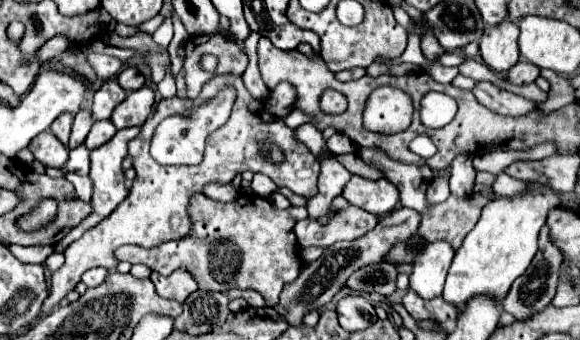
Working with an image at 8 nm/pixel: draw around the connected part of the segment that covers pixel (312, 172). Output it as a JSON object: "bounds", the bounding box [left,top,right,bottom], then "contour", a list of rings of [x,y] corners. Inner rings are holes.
{"bounds":[42,76,320,314],"contour":[[[222,76],[222,78],[214,78],[214,80],[208,80],[208,82],[206,82],[206,86],[204,86],[204,90],[202,90],[202,94],[200,94],[200,96],[198,96],[198,98],[196,98],[196,100],[194,100],[194,102],[192,102],[192,100],[188,100],[188,98],[178,98],[178,96],[172,96],[172,98],[166,98],[166,100],[160,100],[160,102],[158,102],[158,106],[156,106],[156,108],[154,108],[154,112],[152,112],[152,114],[150,114],[150,118],[148,118],[148,120],[146,120],[146,122],[144,122],[144,126],[142,126],[142,130],[140,130],[140,134],[138,134],[138,136],[136,136],[136,138],[134,138],[134,140],[132,140],[132,142],[128,142],[128,154],[132,154],[132,158],[134,158],[134,170],[136,170],[136,178],[134,178],[134,182],[132,182],[132,188],[130,188],[130,192],[128,192],[128,196],[126,196],[126,198],[124,198],[124,202],[120,202],[120,206],[118,206],[118,208],[116,208],[116,210],[114,210],[114,212],[112,212],[112,214],[110,214],[110,216],[108,216],[108,218],[104,218],[104,220],[102,220],[102,222],[100,222],[100,224],[98,224],[98,226],[94,226],[94,228],[90,228],[90,230],[88,230],[88,232],[86,232],[86,234],[84,234],[84,236],[82,236],[82,238],[78,238],[78,240],[76,240],[76,242],[72,242],[72,244],[70,244],[70,246],[68,246],[68,252],[64,252],[64,256],[66,256],[66,262],[64,262],[64,266],[62,266],[62,268],[60,268],[60,270],[56,270],[56,272],[54,272],[54,274],[52,274],[52,286],[50,286],[50,296],[48,296],[48,298],[46,298],[46,302],[44,302],[44,308],[42,308],[42,314],[46,314],[46,312],[50,312],[50,310],[52,310],[52,308],[54,308],[54,306],[58,306],[58,302],[60,302],[60,300],[62,300],[62,298],[64,298],[64,296],[66,296],[66,294],[68,294],[68,292],[70,292],[70,290],[74,290],[74,286],[76,286],[76,284],[78,284],[78,282],[80,282],[80,276],[82,276],[82,274],[84,274],[84,272],[86,272],[86,270],[88,270],[88,268],[94,268],[94,266],[106,266],[106,268],[108,268],[108,270],[114,270],[114,268],[116,268],[116,266],[118,266],[118,260],[116,260],[116,256],[114,256],[114,252],[116,252],[116,250],[118,250],[118,248],[120,248],[120,246],[124,246],[124,244],[138,244],[138,246],[144,246],[144,248],[152,248],[152,246],[158,246],[158,244],[162,244],[162,242],[168,242],[168,240],[180,240],[180,238],[184,238],[184,236],[186,236],[186,234],[188,234],[188,232],[190,232],[190,230],[192,230],[192,218],[190,218],[190,214],[188,214],[188,206],[190,206],[190,198],[192,198],[192,196],[194,196],[194,194],[196,194],[196,192],[202,192],[202,190],[204,190],[204,186],[206,186],[206,184],[230,184],[230,182],[232,182],[232,178],[234,178],[234,176],[238,176],[238,174],[242,174],[242,172],[244,172],[244,170],[250,170],[250,172],[262,172],[262,174],[266,174],[266,176],[270,176],[270,178],[272,178],[272,180],[274,180],[274,184],[276,184],[276,186],[286,186],[286,188],[290,188],[290,190],[292,190],[292,192],[294,192],[294,194],[298,194],[298,196],[304,196],[304,198],[312,198],[312,196],[316,196],[316,194],[318,194],[318,176],[320,176],[320,162],[318,162],[318,160],[316,160],[316,156],[314,156],[314,154],[312,154],[312,152],[310,152],[310,150],[306,150],[306,146],[302,146],[302,144],[300,144],[300,142],[294,142],[294,134],[292,134],[292,128],[288,128],[288,126],[286,126],[286,124],[284,124],[284,122],[282,122],[282,120],[278,120],[278,118],[276,118],[276,116],[272,116],[272,114],[270,114],[270,112],[266,112],[266,110],[264,110],[264,104],[262,104],[262,102],[258,102],[258,100],[254,100],[254,98],[252,98],[252,96],[250,96],[250,94],[248,94],[248,90],[246,90],[246,88],[244,88],[244,84],[242,84],[242,80],[240,80],[240,78],[230,78],[230,76]],[[226,86],[230,86],[230,88],[234,88],[234,90],[236,90],[236,100],[234,100],[234,108],[232,108],[232,114],[230,114],[230,118],[228,118],[228,122],[226,122],[226,124],[224,124],[224,126],[220,126],[220,128],[218,128],[218,130],[216,130],[216,132],[214,132],[214,134],[210,134],[210,136],[208,136],[208,138],[206,138],[206,152],[204,152],[204,158],[202,158],[202,162],[200,162],[200,164],[198,164],[198,166],[162,166],[162,164],[158,164],[158,162],[154,162],[154,158],[150,158],[150,152],[148,152],[148,146],[150,146],[150,138],[152,138],[152,134],[154,134],[154,128],[156,128],[156,126],[158,126],[158,122],[162,122],[162,120],[164,120],[164,118],[168,118],[168,116],[174,116],[174,114],[186,114],[186,112],[190,112],[190,110],[194,110],[194,102],[196,102],[196,106],[200,106],[200,104],[202,104],[202,102],[206,102],[206,100],[210,100],[210,98],[212,98],[212,96],[214,96],[214,94],[216,94],[216,92],[222,92],[222,90],[224,90],[224,88],[226,88]]]}

